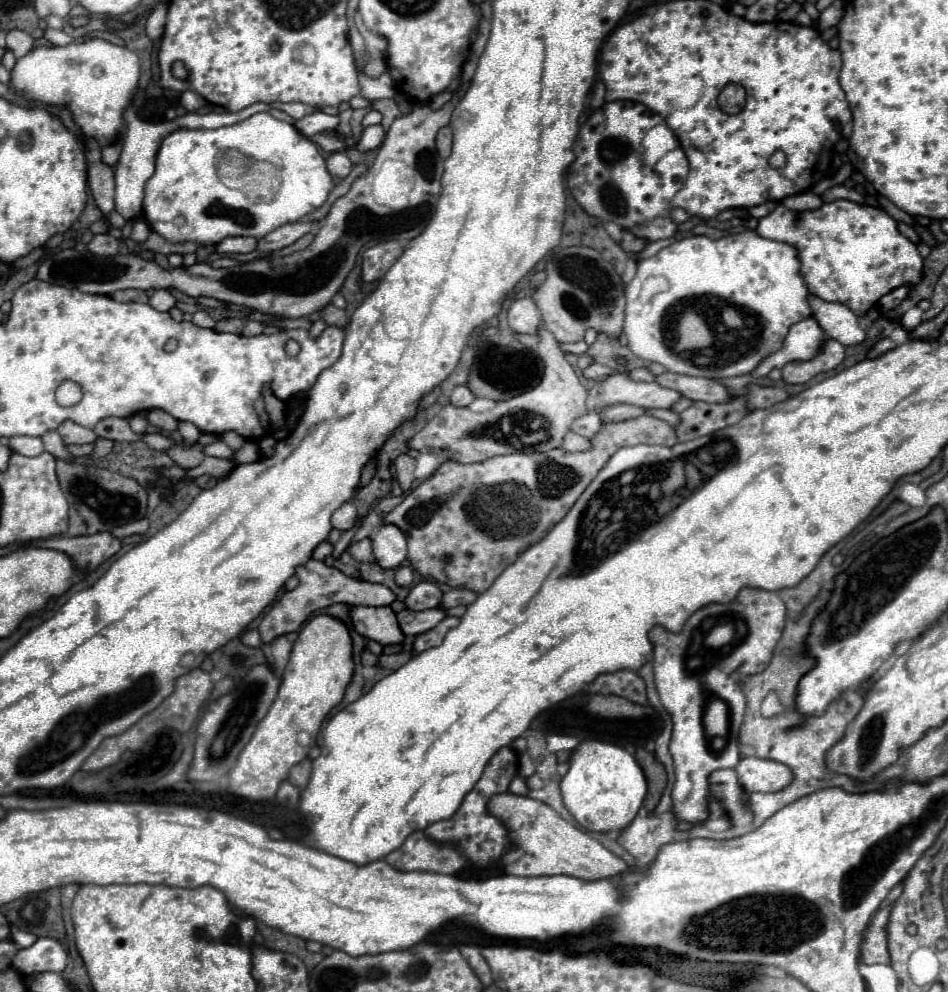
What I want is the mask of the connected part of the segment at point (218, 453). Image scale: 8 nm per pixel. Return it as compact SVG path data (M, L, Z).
M215 440L213 444L207 444L205 454L215 456L215 458L223 458L223 460L231 460L231 462L235 460L235 452L223 440Z

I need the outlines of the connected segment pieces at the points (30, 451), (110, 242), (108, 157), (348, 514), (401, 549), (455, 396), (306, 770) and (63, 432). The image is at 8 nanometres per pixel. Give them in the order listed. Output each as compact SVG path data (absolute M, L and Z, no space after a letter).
M13 436L9 440L9 448L23 456L39 456L43 452L43 442L41 438L33 438L33 436Z
M97 234L87 244L91 254L103 254L103 256L115 256L119 248L119 240L115 240L111 234Z
M119 138L117 142L107 144L107 146L103 148L103 162L109 164L109 166L113 166L113 164L117 162L117 158L119 158L119 152L121 152L121 138Z
M345 502L341 508L337 508L337 510L333 512L333 518L331 518L333 528L337 528L337 530L341 530L341 532L353 528L355 522L357 522L357 508L355 508L353 502Z
M383 524L373 538L373 554L381 568L399 568L407 558L407 540L405 534L391 524Z
M455 386L455 390L451 392L451 404L455 406L469 406L473 400L475 396L467 386Z
M305 758L305 760L299 762L299 764L295 764L295 766L289 770L289 782L291 782L293 786L297 786L299 790L303 790L303 786L307 786L309 778L311 778L311 760L309 760L309 758Z
M63 422L59 428L57 428L59 436L63 438L65 444L93 444L97 440L95 432L91 428L83 428L75 422Z

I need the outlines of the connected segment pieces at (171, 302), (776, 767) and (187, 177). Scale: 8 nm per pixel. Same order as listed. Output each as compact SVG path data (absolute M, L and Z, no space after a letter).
M159 288L159 290L155 290L155 294L151 296L149 304L151 304L155 310L169 312L169 310L175 306L175 296L173 296L169 290L165 290L165 288Z
M741 754L741 760L735 768L739 784L745 792L775 792L783 790L787 782L791 782L791 770L781 762L761 760L755 756Z
M259 112L243 122L215 130L179 128L171 132L161 142L155 174L145 184L143 212L149 228L167 242L219 244L229 236L253 236L259 240L275 228L315 212L325 204L333 188L335 182L321 150L293 124L273 118L269 112Z

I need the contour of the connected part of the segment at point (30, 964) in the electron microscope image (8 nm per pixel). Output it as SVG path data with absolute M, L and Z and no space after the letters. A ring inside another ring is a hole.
M37 938L37 942L15 956L13 968L21 976L37 972L63 972L67 964L67 952L53 938Z

